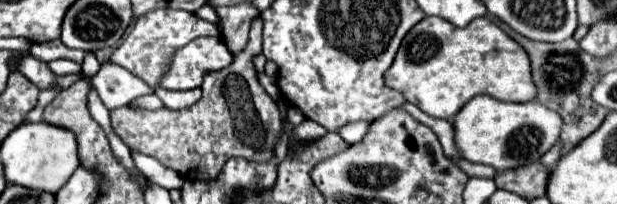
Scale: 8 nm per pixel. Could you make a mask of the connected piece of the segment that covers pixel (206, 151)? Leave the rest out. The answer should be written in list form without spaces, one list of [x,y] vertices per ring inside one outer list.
[[[261,17],[253,21],[247,47],[235,57],[233,65],[221,69],[221,71],[207,71],[203,77],[203,97],[187,109],[171,111],[171,109],[159,109],[159,111],[145,111],[135,109],[131,105],[119,107],[111,111],[111,125],[113,131],[121,137],[121,141],[131,149],[139,151],[143,155],[151,155],[159,159],[165,167],[177,171],[185,179],[217,179],[223,165],[231,157],[243,157],[255,163],[265,163],[275,155],[275,145],[281,137],[281,113],[277,103],[265,93],[265,89],[259,85],[255,77],[255,67],[251,63],[253,55],[261,53]]]

